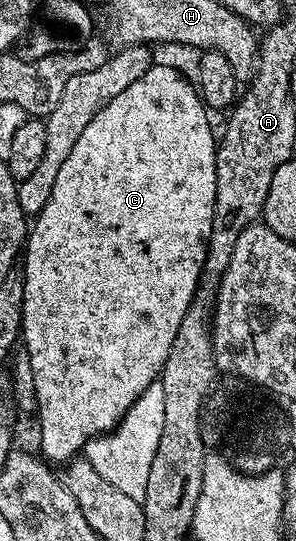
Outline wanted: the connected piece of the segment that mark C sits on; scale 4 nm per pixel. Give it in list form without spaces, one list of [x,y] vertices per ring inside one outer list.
[[[150,64],[149,70],[135,79],[135,83],[127,87],[127,91],[115,95],[115,99],[111,99],[111,103],[99,110],[91,123],[87,123],[83,135],[79,135],[75,147],[71,147],[71,155],[67,155],[63,168],[59,170],[55,187],[51,187],[51,199],[47,199],[47,207],[36,214],[34,221],[37,222],[34,225],[32,222],[28,230],[23,246],[25,286],[21,304],[21,337],[24,352],[29,354],[31,363],[35,414],[41,420],[40,452],[50,462],[68,462],[84,450],[88,441],[110,432],[115,422],[124,417],[125,412],[133,406],[133,401],[139,399],[139,395],[143,395],[143,391],[147,391],[147,387],[151,387],[151,383],[160,378],[163,363],[167,363],[171,343],[175,343],[175,335],[179,335],[179,323],[183,323],[183,315],[187,315],[187,307],[191,303],[193,292],[197,290],[201,270],[205,268],[205,251],[213,226],[218,138],[215,133],[213,137],[209,116],[210,110],[201,100],[201,95],[190,78],[188,81],[179,70],[172,69],[169,65]]]

